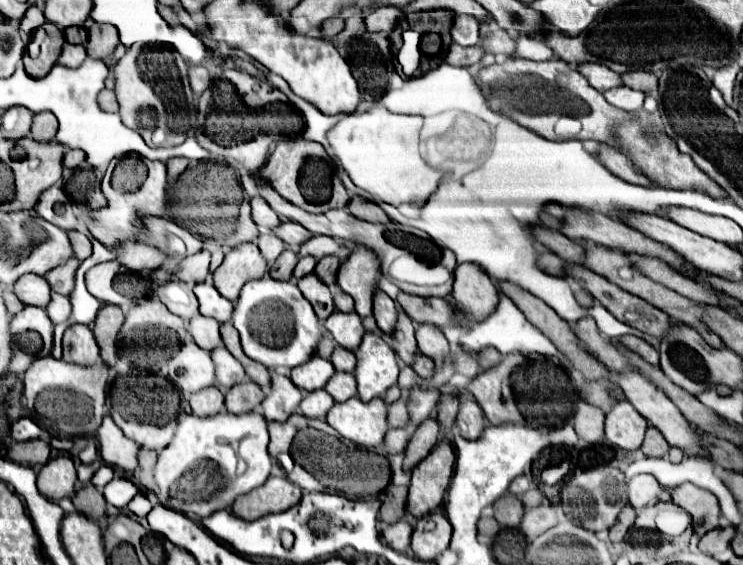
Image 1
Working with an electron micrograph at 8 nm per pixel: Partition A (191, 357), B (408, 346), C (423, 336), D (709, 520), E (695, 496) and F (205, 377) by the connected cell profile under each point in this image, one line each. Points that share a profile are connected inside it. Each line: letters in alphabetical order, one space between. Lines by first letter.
A F
B
C
D E

